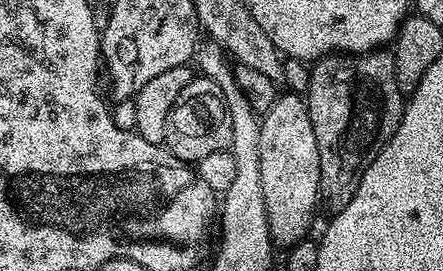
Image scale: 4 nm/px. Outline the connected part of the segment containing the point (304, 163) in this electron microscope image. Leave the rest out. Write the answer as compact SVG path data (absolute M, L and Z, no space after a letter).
M282 92L261 117L259 176L263 178L263 200L272 240L282 247L306 240L308 233L305 232L319 206L321 168L309 103L302 94Z

